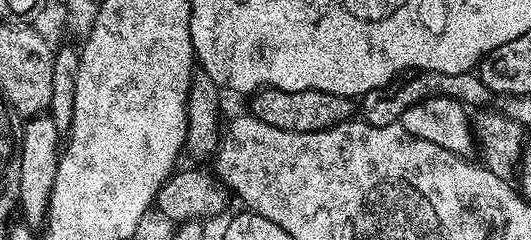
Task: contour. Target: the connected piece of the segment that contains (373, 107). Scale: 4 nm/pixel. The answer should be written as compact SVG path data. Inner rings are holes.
M406 71L403 75L387 83L385 87L370 89L359 100L358 115L363 122L372 127L385 127L388 123L395 123L400 115L410 109L410 105L418 105L418 101L433 99L436 95L445 95L454 101L464 104L468 109L480 109L490 98L490 92L479 74L451 75L450 73L434 73L433 71Z

